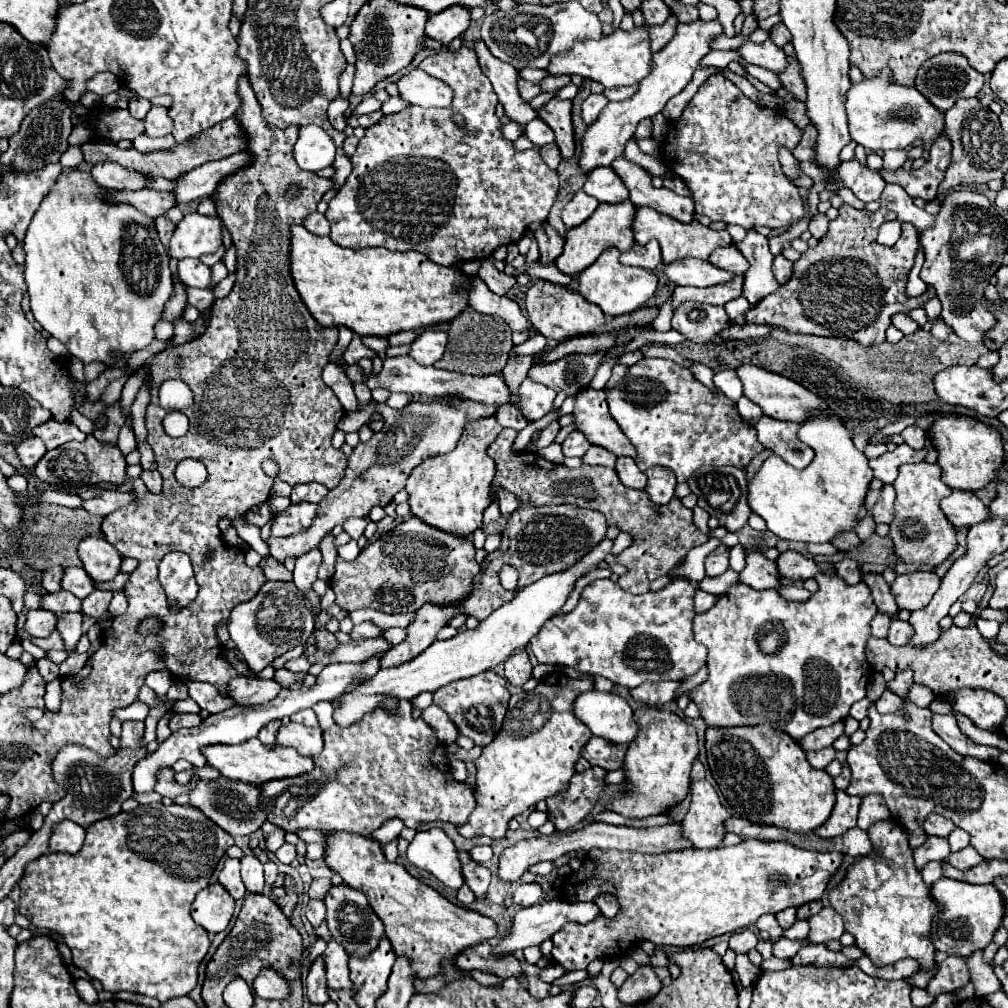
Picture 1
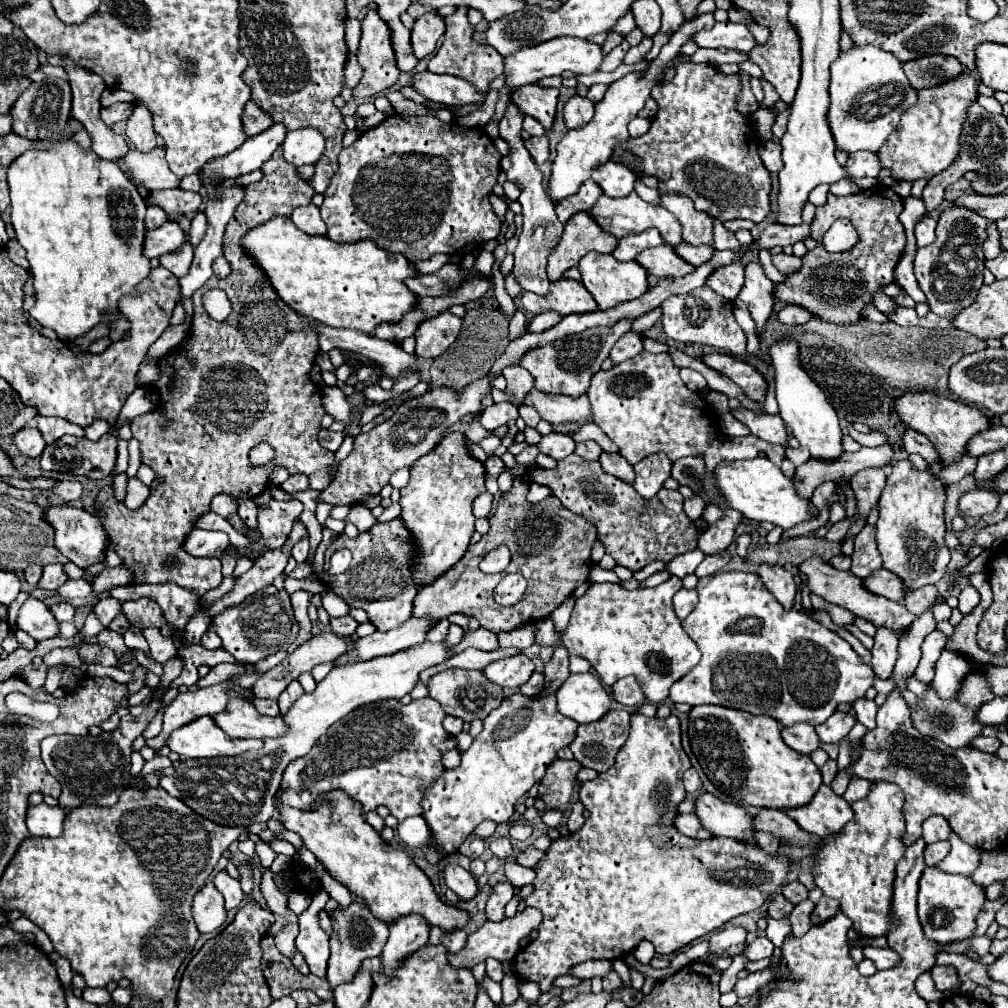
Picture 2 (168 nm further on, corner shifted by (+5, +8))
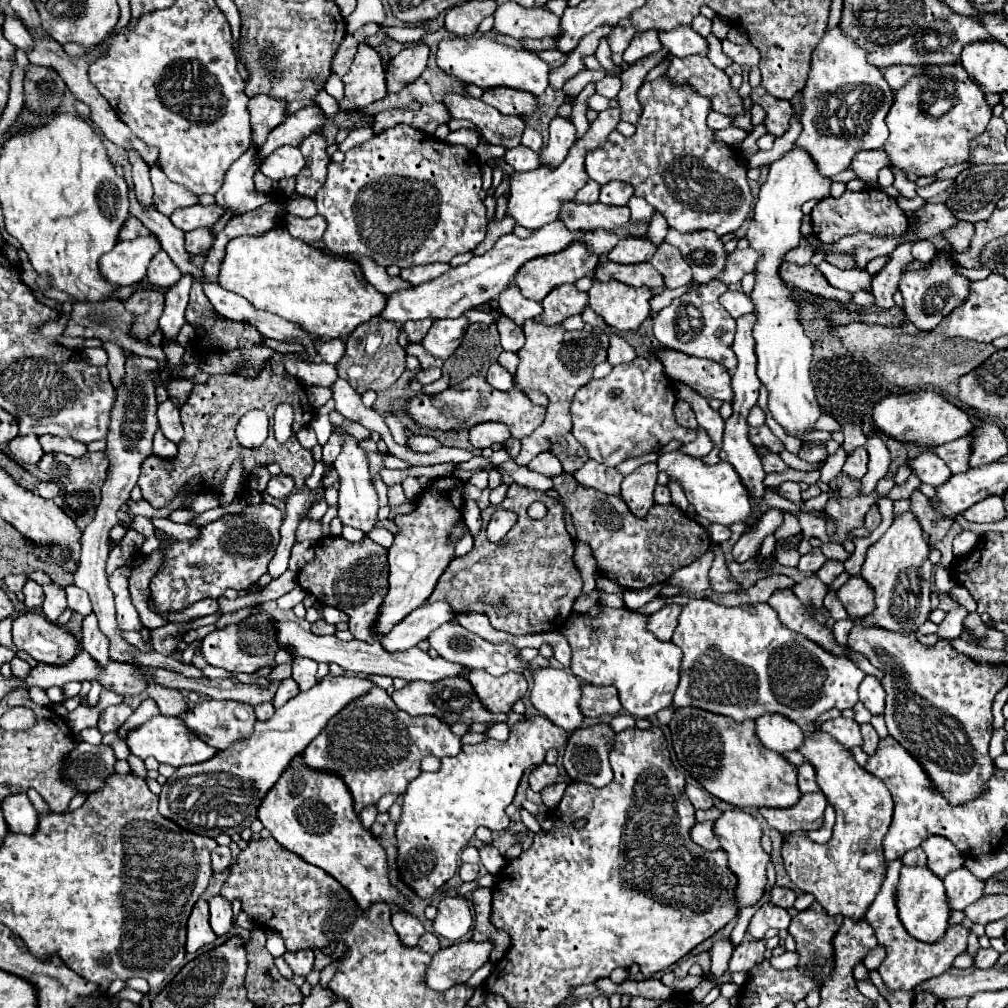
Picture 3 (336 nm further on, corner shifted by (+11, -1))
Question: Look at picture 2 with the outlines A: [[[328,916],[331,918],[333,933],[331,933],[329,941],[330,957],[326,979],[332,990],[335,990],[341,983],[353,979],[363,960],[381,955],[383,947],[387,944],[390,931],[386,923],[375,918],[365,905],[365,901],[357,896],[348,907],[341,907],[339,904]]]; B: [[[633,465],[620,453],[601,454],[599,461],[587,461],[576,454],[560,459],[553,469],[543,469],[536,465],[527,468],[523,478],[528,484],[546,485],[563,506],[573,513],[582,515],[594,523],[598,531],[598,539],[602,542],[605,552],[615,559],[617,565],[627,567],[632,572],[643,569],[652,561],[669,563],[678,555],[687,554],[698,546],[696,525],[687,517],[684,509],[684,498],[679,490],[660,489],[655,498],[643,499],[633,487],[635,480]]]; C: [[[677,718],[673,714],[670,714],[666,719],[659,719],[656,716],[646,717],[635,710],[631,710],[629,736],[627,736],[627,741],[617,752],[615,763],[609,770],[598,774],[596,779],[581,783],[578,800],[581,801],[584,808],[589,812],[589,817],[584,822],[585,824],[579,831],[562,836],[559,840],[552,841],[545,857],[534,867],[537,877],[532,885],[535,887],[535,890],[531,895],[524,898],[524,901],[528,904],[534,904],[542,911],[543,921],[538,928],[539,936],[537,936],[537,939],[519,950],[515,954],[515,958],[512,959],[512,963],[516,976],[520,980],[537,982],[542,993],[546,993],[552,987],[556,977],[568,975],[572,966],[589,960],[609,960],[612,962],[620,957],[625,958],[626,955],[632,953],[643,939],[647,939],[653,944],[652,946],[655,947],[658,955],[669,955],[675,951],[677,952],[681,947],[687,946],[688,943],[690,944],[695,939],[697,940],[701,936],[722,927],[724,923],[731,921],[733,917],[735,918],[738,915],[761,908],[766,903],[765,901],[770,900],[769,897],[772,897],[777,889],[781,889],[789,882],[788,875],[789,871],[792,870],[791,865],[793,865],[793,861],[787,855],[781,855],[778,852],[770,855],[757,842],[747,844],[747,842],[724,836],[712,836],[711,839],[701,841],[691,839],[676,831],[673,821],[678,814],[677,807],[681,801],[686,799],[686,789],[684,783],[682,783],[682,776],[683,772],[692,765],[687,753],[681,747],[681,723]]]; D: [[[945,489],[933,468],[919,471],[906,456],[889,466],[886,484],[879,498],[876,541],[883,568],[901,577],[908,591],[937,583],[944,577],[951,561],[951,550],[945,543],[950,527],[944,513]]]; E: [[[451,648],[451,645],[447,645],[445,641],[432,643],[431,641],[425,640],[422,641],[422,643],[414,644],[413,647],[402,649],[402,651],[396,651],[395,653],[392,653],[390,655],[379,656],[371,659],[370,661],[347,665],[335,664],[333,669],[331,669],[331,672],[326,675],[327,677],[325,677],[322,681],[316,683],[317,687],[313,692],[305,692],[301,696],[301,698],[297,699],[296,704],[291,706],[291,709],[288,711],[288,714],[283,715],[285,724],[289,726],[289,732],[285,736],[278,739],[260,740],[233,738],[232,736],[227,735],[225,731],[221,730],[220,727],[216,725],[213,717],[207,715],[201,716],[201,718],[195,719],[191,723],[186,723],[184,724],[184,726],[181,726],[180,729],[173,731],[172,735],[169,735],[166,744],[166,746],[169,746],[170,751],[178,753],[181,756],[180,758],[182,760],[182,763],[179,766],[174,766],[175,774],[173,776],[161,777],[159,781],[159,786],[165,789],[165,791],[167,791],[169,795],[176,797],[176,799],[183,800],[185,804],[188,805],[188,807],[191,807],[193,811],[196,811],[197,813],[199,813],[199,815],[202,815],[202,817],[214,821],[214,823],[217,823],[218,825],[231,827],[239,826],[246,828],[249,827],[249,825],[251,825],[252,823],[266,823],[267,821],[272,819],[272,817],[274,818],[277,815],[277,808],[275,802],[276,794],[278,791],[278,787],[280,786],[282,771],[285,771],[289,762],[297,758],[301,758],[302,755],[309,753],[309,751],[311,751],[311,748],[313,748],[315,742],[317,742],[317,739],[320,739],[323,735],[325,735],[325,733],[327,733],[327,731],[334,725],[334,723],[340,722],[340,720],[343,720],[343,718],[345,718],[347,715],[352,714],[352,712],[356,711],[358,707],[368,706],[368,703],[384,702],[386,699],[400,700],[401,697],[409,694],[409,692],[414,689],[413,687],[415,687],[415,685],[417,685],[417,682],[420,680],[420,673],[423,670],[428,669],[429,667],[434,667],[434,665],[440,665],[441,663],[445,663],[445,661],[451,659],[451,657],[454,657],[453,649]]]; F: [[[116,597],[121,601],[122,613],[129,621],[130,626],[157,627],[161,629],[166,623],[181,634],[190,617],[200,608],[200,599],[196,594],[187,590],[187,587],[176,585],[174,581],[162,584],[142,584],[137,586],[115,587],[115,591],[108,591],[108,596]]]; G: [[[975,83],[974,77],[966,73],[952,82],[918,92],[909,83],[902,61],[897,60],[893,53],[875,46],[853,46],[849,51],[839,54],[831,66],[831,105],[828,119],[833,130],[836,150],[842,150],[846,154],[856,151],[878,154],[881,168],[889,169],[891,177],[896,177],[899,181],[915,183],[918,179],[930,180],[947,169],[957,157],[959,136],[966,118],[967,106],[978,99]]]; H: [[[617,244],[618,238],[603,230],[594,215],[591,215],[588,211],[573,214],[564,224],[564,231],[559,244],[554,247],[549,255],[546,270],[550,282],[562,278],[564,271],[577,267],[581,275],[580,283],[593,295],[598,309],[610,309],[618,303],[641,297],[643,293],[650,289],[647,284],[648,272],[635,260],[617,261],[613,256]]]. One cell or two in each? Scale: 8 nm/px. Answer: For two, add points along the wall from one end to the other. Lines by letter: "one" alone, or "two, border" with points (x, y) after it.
A: one
B: two, border (599, 460), (600, 466), (606, 472), (632, 484)
C: one
D: one
E: two, border (264, 740), (260, 748), (249, 749), (233, 757), (202, 757), (182, 760)
F: two, border (122, 604), (130, 599), (148, 597), (162, 610), (166, 622)
G: two, border (918, 92), (916, 103), (900, 118), (895, 132), (880, 147), (877, 151), (878, 153)
H: two, border (612, 254), (595, 251), (587, 252), (578, 261), (577, 267)

